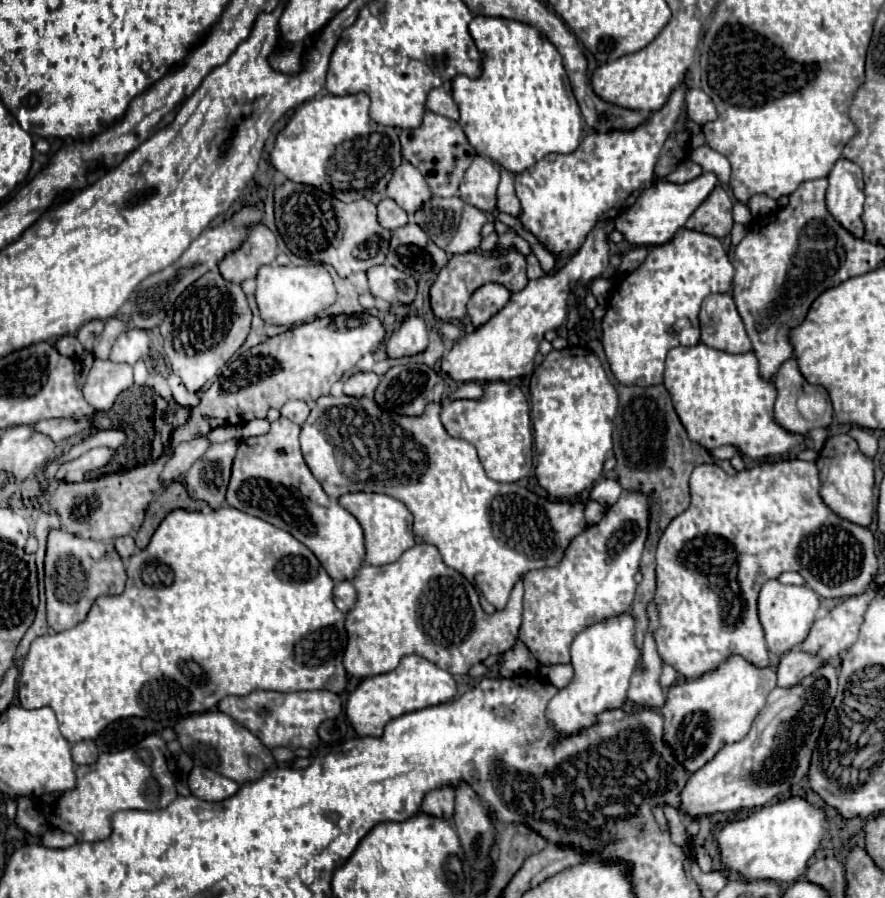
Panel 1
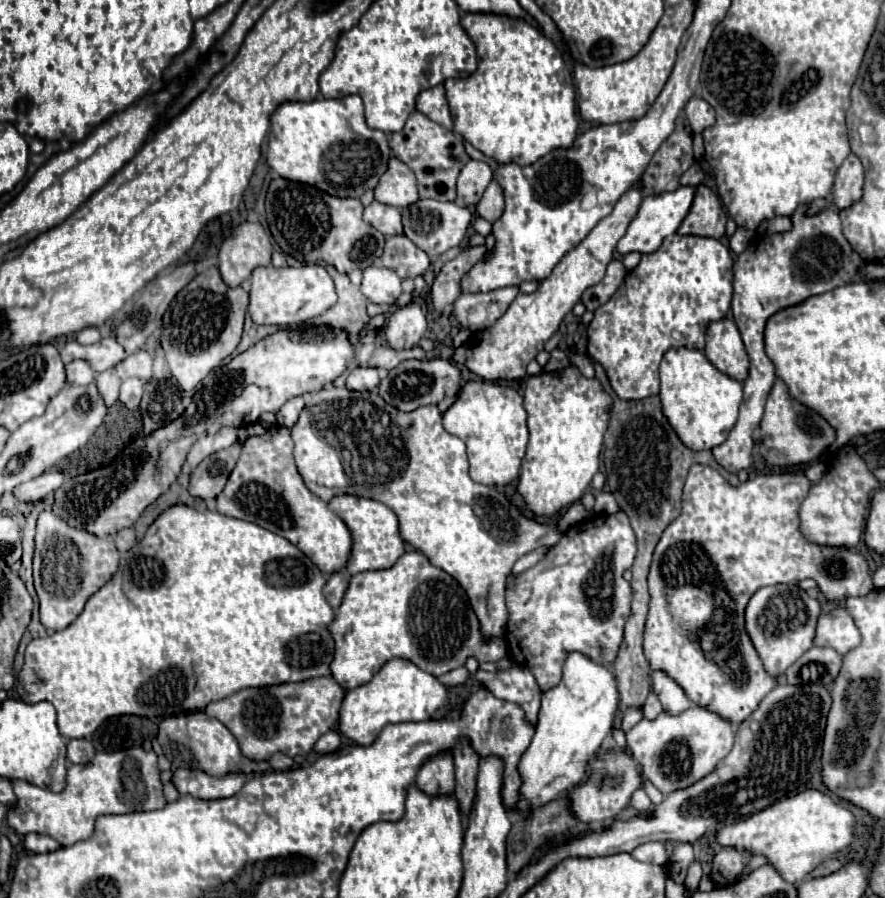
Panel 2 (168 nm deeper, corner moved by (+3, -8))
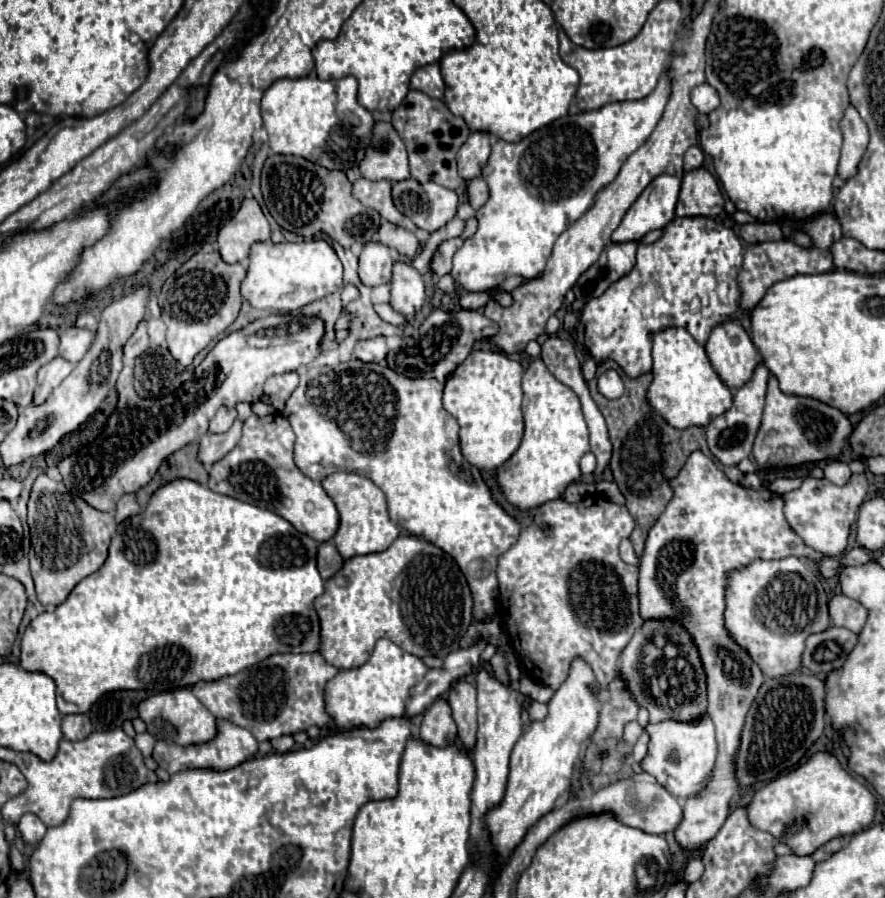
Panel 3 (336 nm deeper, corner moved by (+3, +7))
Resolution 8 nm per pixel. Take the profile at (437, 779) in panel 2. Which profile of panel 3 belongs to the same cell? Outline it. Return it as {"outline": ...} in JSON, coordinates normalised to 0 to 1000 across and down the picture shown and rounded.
{"outline":[[[494,780],[480,793],[480,800],[473,811],[473,824],[485,831],[501,833],[510,831],[516,822],[516,808],[510,800],[510,788],[503,780]]]}

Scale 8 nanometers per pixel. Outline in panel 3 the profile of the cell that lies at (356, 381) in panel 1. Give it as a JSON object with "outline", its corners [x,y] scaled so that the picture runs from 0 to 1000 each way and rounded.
{"outline":[[[421,376],[421,379],[410,379],[401,385],[401,399],[408,403],[431,403],[437,396],[437,385],[435,376]]]}

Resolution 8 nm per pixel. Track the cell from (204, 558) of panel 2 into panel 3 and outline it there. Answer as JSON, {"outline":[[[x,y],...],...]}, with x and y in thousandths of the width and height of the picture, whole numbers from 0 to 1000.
{"outline":[[[195,535],[182,541],[168,557],[164,570],[141,579],[141,584],[132,586],[132,595],[125,601],[123,621],[119,628],[92,646],[78,666],[67,673],[60,682],[44,684],[28,702],[24,710],[24,742],[33,748],[49,748],[64,762],[64,780],[71,780],[73,786],[67,786],[69,795],[96,795],[101,788],[121,771],[130,768],[166,768],[166,771],[195,771],[202,766],[218,764],[227,757],[238,759],[252,753],[268,751],[281,742],[297,737],[308,728],[345,728],[345,726],[360,726],[363,719],[363,697],[360,686],[354,677],[358,664],[367,659],[367,650],[358,637],[358,610],[360,606],[336,592],[322,577],[297,568],[293,563],[266,557],[261,552],[252,552],[238,548],[234,541],[227,541],[218,535]]]}

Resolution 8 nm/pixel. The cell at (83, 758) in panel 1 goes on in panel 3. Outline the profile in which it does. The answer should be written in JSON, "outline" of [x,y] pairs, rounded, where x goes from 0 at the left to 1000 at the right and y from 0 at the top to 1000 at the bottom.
{"outline":[[[78,795],[71,800],[69,813],[71,813],[73,824],[89,826],[89,824],[96,824],[105,815],[105,808],[96,795]]]}

